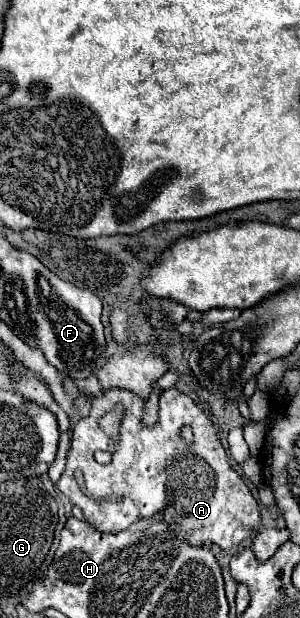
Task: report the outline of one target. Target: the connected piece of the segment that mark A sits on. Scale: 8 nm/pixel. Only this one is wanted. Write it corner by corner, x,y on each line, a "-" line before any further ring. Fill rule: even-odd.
168,388
160,394
160,418
158,422
148,428
142,424
142,406
144,400
136,398
136,394
128,390
102,390
94,400
90,414
86,418
80,418
72,428
72,446
68,450
66,470
58,480
58,490
70,498
72,504
78,504
84,512
84,518
96,526
100,532
120,532
128,528
136,518
152,516
158,510
164,510
164,520
172,530
188,540
194,546
212,546
218,544
222,550
236,552
240,546
248,546
250,540
260,530
260,510
256,500
252,498
248,486
244,484
242,476
228,464
226,450
222,448
216,430
210,422
210,418
192,402
190,396
178,392
176,388
-
122,402
126,406
126,416
120,424
120,442
116,444
108,434
104,434
98,426
98,418
106,412
114,410
114,406
-
184,424
190,424
194,428
194,444
188,446
180,438
180,428
-
98,450
110,452
110,462
100,464
96,462
94,454
-
110,494
122,494
122,500
106,500
98,502
100,498
110,498

